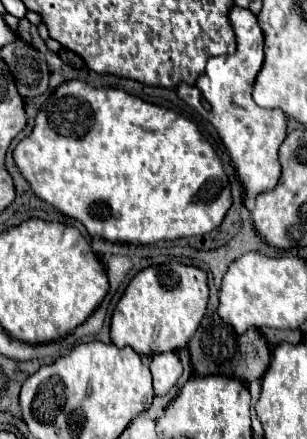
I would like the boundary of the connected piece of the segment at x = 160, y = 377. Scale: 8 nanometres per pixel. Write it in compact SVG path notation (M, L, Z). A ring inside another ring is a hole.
M174 351L152 355L150 371L154 377L154 393L166 395L182 375L182 363Z

